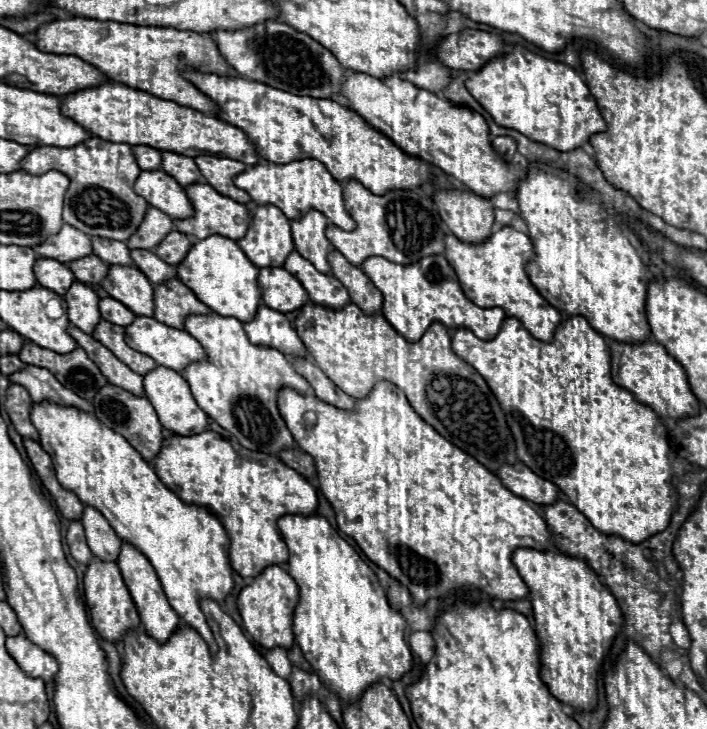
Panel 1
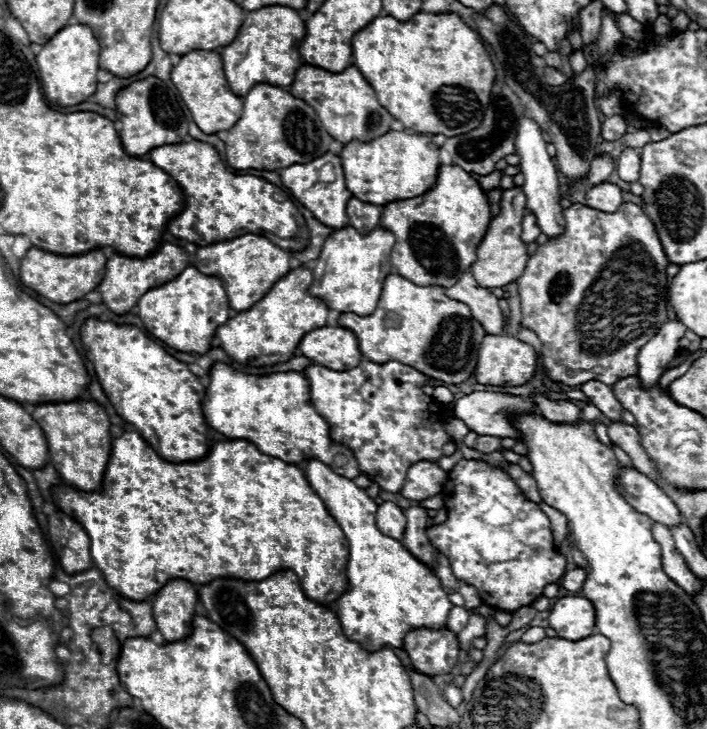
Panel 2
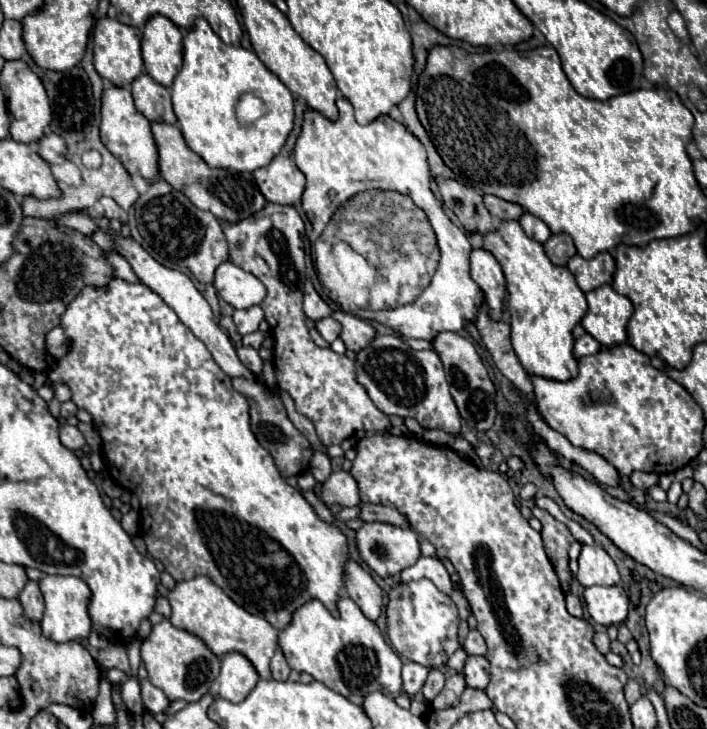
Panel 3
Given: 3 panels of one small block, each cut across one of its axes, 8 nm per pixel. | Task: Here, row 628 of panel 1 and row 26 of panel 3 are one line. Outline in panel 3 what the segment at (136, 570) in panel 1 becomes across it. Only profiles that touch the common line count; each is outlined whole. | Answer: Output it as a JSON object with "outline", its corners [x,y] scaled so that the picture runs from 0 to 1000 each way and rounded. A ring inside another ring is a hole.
{"outline":[[[218,22],[204,36],[201,80],[207,99],[229,118],[243,115],[249,93],[255,93],[257,44],[232,22]]]}

